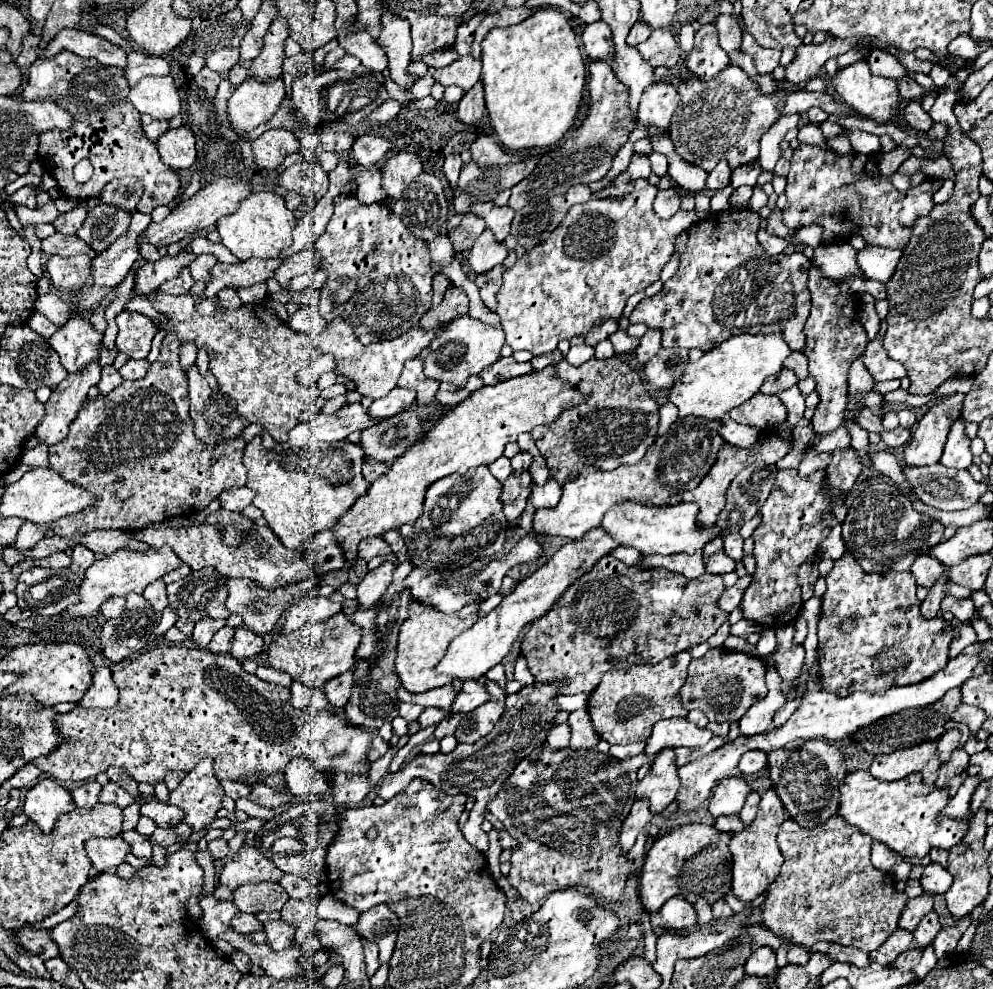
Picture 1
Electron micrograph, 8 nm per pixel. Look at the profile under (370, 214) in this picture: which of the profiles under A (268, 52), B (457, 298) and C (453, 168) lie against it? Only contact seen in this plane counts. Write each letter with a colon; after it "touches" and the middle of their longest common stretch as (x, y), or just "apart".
A: apart
B: touches (423, 314)
C: apart

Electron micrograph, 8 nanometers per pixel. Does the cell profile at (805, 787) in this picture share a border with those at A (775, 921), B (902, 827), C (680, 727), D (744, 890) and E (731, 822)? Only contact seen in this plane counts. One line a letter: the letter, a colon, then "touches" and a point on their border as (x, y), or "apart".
A: touches (814, 824)
B: touches (839, 794)
C: apart
D: touches (780, 801)
E: apart

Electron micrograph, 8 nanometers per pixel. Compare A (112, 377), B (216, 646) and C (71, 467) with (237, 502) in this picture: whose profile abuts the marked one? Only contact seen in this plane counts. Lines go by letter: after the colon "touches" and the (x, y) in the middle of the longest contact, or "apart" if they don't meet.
A: apart
B: apart
C: touches (229, 489)

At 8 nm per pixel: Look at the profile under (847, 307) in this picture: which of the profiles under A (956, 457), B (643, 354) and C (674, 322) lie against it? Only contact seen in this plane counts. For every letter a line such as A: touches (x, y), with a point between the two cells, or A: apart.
A: apart
B: apart
C: touches (810, 306)

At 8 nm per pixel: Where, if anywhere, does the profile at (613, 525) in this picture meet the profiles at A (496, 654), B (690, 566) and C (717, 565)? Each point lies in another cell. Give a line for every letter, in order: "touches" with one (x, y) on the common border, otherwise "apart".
A: touches (610, 534)
B: touches (674, 554)
C: touches (711, 541)

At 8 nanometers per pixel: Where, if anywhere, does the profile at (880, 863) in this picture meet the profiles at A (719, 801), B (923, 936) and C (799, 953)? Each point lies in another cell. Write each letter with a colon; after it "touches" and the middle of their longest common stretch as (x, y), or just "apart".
A: apart
B: apart
C: apart

